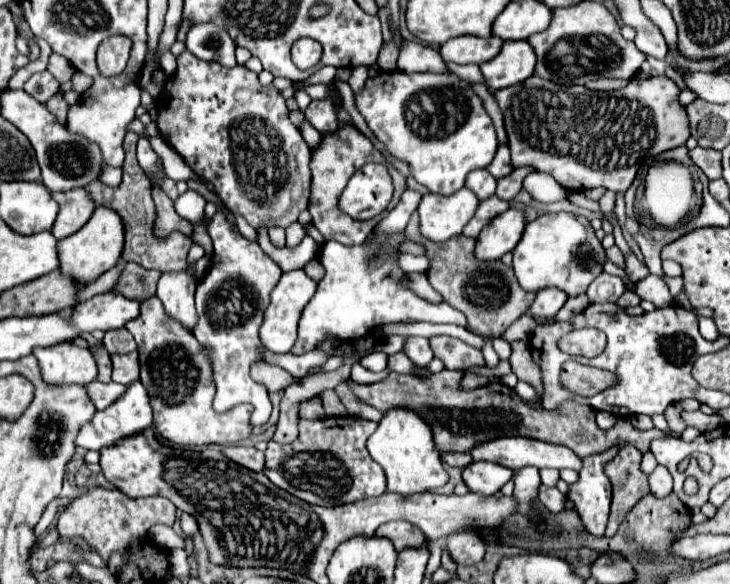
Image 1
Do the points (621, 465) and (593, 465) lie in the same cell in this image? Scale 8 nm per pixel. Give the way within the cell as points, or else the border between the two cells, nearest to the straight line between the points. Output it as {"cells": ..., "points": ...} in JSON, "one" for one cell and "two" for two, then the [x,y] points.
{"cells":"two","points":[[604,536],[612,503],[612,483],[604,472],[604,468],[621,452],[624,443]]}

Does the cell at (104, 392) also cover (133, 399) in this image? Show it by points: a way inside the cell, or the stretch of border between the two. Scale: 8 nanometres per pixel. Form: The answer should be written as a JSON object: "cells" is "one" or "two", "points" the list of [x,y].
{"cells":"two","points":[[98,410],[107,409],[107,407],[110,407],[113,403],[115,403],[117,399],[120,399],[125,394],[125,391],[127,391],[127,386]]}

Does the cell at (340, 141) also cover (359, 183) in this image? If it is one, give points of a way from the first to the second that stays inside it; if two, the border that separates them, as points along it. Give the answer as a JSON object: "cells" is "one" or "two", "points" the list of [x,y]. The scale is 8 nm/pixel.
{"cells":"two","points":[[338,201],[349,179],[355,174],[355,171],[358,171],[358,168],[364,167],[367,163],[381,164]]}

